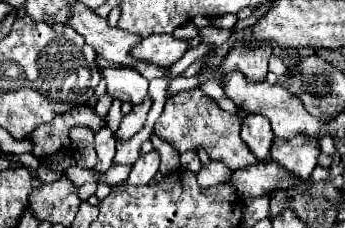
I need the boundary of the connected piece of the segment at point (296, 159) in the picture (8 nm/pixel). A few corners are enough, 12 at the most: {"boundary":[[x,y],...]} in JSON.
{"boundary":[[273,138],[271,158],[307,180],[317,166],[319,138]]}

